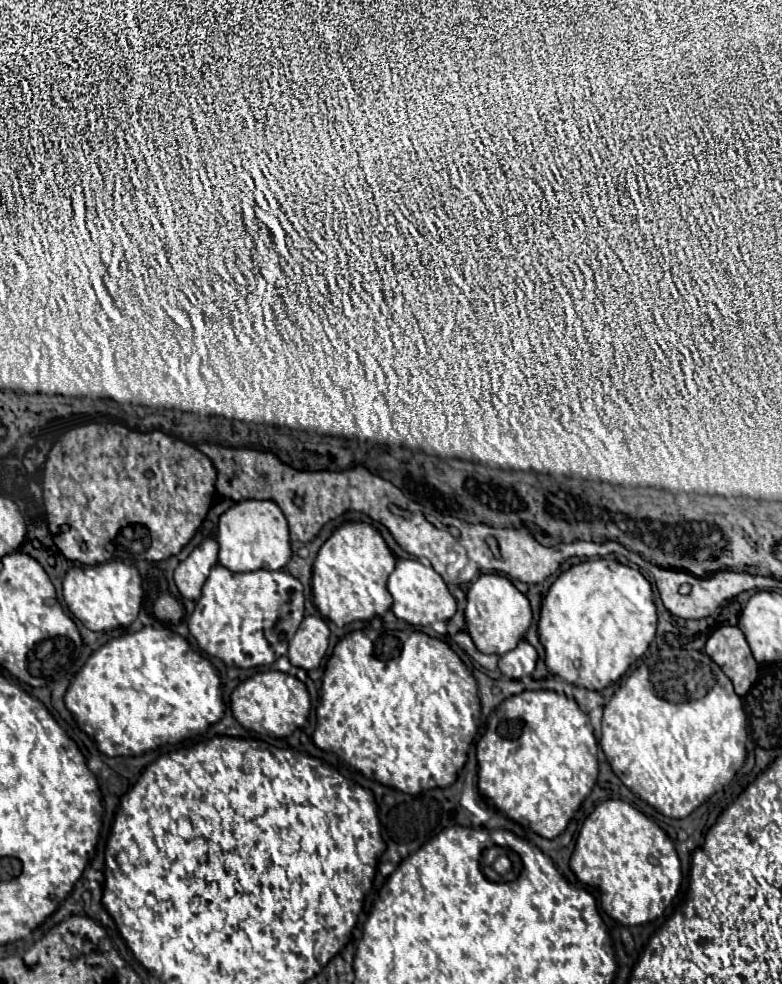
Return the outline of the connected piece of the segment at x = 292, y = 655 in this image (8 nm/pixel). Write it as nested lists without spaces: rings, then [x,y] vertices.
[[[307,616],[297,628],[289,644],[289,660],[293,666],[313,670],[325,658],[329,646],[329,626],[321,616]]]

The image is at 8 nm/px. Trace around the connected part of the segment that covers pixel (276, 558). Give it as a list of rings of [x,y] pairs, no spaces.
[[[241,500],[235,506],[231,506],[225,514],[219,518],[219,564],[233,570],[233,572],[253,572],[265,566],[265,570],[281,570],[291,559],[290,533],[287,528],[287,520],[277,504],[271,500]]]

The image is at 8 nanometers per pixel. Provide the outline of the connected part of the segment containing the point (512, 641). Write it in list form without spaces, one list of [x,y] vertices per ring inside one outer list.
[[[481,574],[467,590],[467,608],[465,608],[467,632],[473,638],[473,644],[483,654],[505,654],[517,646],[531,626],[531,606],[529,600],[505,578],[499,574]]]

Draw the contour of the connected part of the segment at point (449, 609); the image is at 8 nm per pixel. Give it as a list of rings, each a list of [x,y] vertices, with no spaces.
[[[411,558],[397,560],[395,570],[387,578],[387,588],[389,594],[393,596],[393,606],[391,606],[393,614],[413,626],[431,626],[435,622],[447,622],[457,610],[455,598],[447,590],[443,578],[431,566],[425,566],[419,560],[411,560]]]

